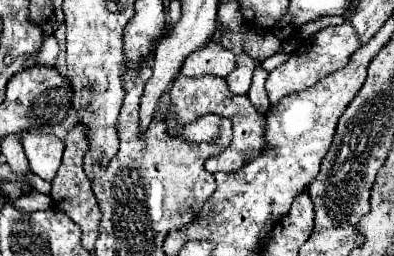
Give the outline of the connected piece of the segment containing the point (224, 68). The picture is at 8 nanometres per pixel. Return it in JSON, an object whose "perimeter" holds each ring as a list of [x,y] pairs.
{"perimeter":[[[223,26],[216,30],[209,46],[205,46],[205,50],[197,50],[197,52],[189,54],[189,58],[185,58],[185,62],[181,66],[183,76],[211,74],[217,78],[227,78],[231,74],[231,70],[235,68],[235,58],[231,56],[229,50],[221,48],[221,44],[219,44],[219,36],[223,30]]]}

